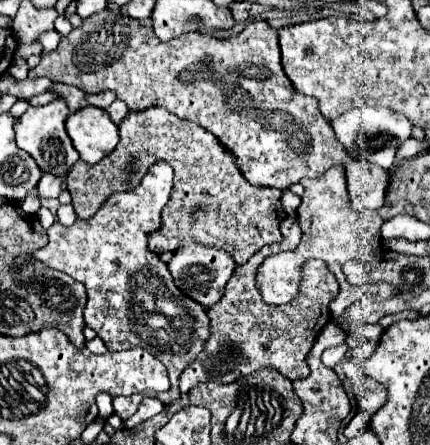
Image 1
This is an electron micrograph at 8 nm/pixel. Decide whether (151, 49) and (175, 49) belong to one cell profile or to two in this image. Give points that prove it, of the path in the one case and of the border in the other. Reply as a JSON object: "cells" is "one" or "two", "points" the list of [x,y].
{"cells":"one","points":[[163,49]]}

